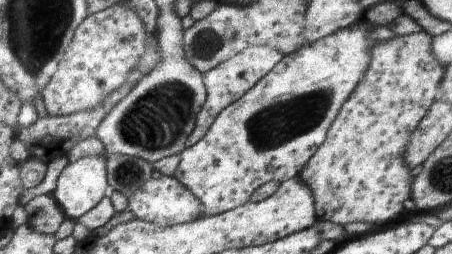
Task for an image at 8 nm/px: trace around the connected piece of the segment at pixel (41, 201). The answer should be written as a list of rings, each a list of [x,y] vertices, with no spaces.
[[[39,195],[28,203],[19,202],[19,206],[28,215],[26,224],[40,233],[55,234],[66,218],[53,195]]]

